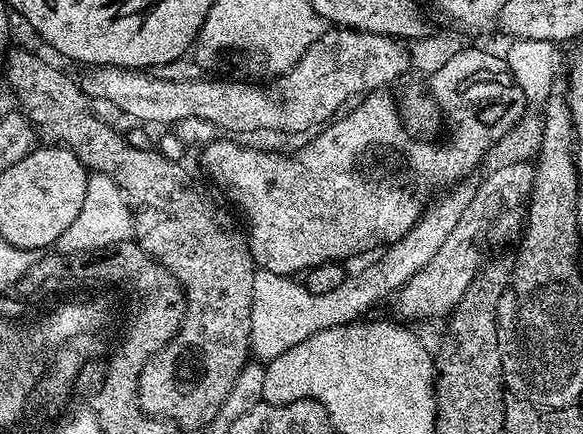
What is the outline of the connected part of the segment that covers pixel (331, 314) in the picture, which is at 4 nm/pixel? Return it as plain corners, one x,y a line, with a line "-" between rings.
458,182
438,203
422,210
419,221
399,241
388,244
376,256
374,263
366,265
362,271
350,274
334,289
332,293
311,293
305,288
304,282
296,278
258,270
253,276
251,289
251,333
249,346
252,354
258,360
268,361
287,353
287,349
295,349
307,337
319,333
323,329
331,329
339,325
356,323
365,315
384,295
392,296
401,290
401,286
412,277
435,253
439,253
443,241
447,241
451,229
459,225
459,217
471,205
471,197
477,192
477,183

